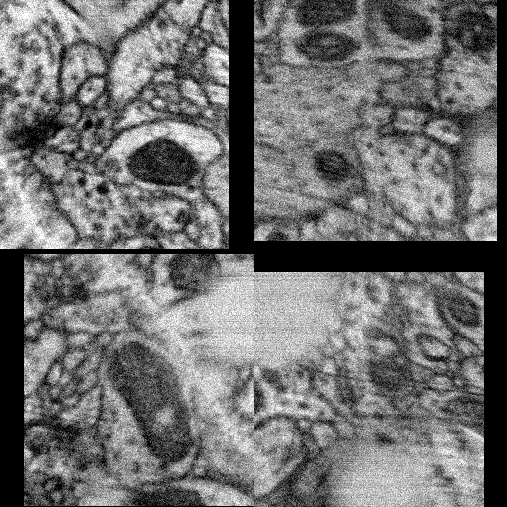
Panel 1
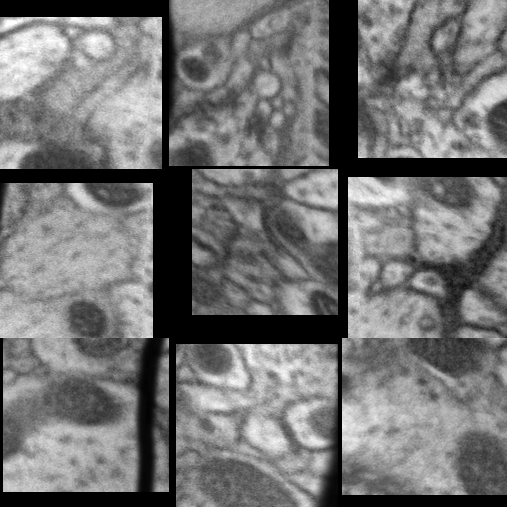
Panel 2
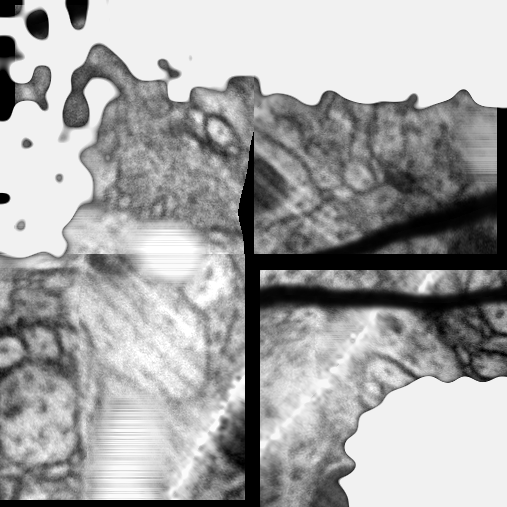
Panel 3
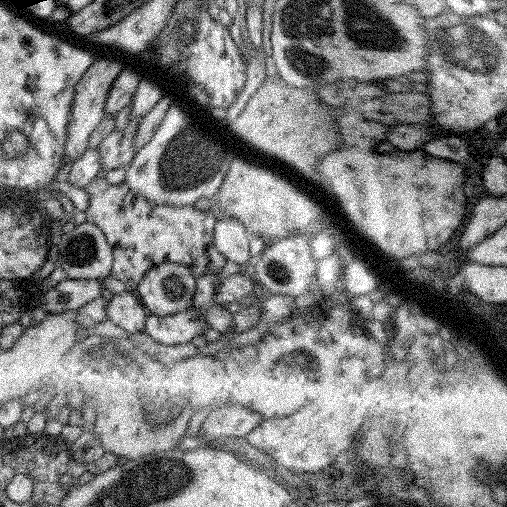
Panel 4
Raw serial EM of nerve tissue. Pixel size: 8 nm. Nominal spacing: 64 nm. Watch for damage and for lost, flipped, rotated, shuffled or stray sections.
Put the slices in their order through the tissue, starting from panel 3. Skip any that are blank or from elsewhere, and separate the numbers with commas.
3, 1, 2, 4

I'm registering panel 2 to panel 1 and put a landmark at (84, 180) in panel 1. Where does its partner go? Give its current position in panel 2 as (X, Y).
(444, 134)

